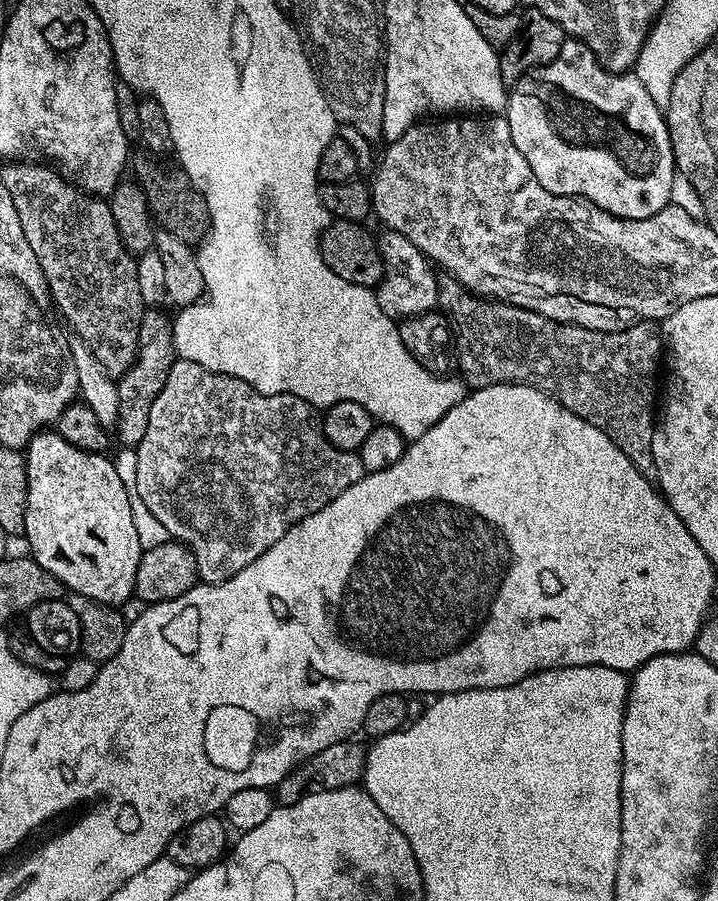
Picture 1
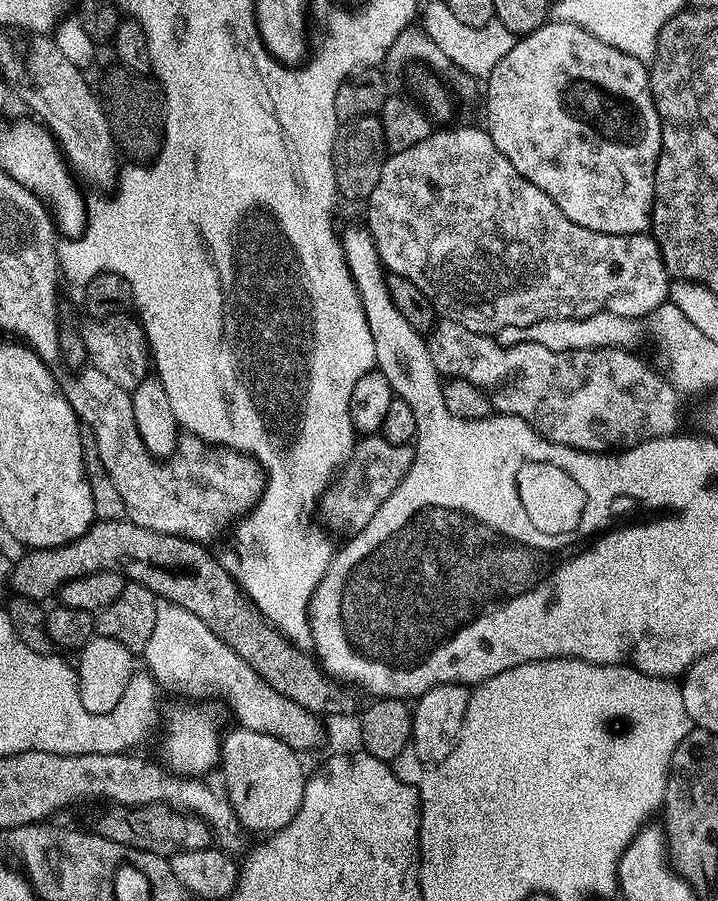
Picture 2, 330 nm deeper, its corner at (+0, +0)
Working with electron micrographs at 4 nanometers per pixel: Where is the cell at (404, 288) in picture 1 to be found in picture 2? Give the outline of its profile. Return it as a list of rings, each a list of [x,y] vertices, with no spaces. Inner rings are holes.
[[[441,319],[426,336],[430,362],[441,377],[465,380],[487,394],[493,409],[522,418],[539,436],[583,452],[607,452],[632,448],[641,440],[670,436],[680,424],[681,393],[667,375],[659,376],[635,351],[626,348],[591,348],[573,352],[546,350],[534,342],[504,348],[491,335],[466,330],[458,322]]]

